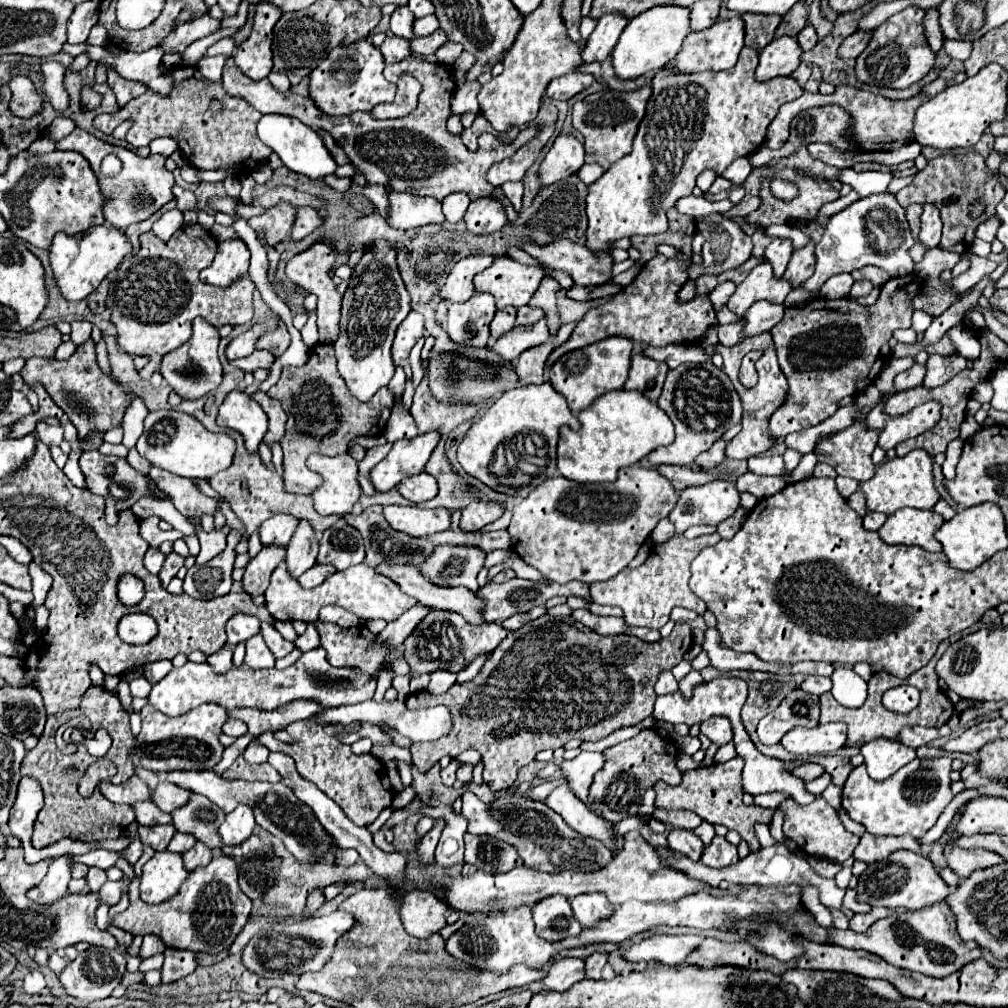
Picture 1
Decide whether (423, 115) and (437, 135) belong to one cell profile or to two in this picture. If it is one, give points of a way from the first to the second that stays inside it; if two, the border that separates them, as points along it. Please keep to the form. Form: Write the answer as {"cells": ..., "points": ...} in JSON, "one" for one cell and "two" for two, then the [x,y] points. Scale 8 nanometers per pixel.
{"cells":"one","points":[[425,128]]}

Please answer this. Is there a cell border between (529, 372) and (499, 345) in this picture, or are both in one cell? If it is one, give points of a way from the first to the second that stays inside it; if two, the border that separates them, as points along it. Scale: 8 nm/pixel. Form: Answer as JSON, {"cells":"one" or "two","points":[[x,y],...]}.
{"cells":"two","points":[[513,363],[516,358],[522,355],[522,352],[528,351],[528,348],[553,341]]}

